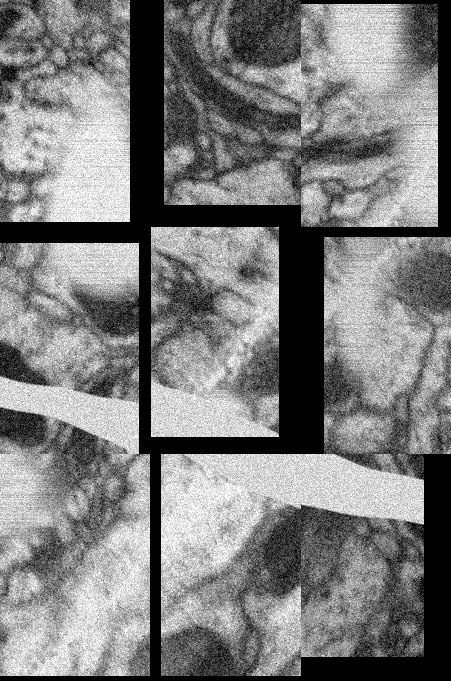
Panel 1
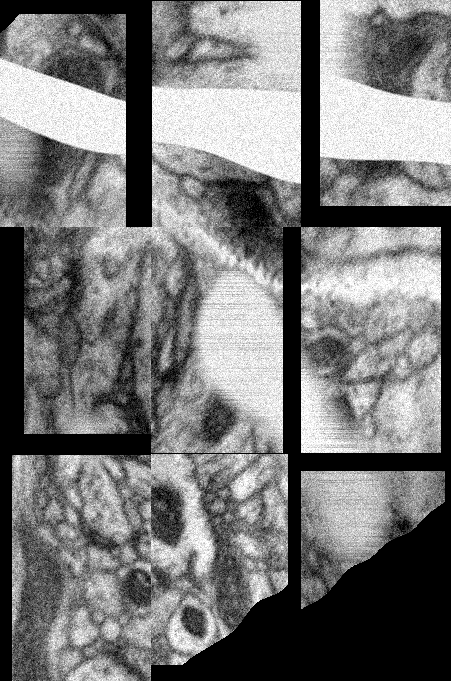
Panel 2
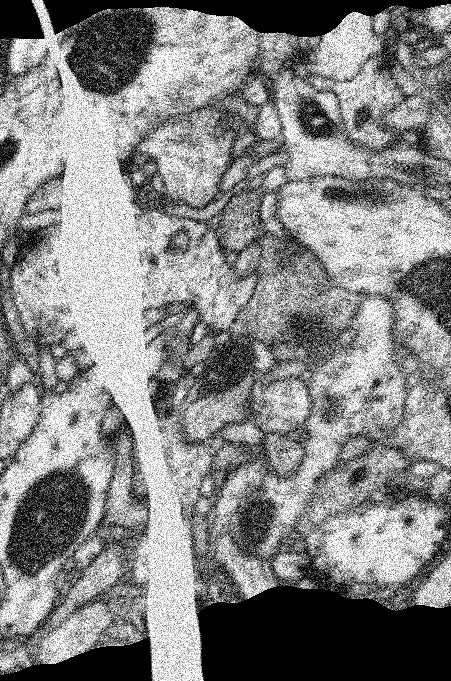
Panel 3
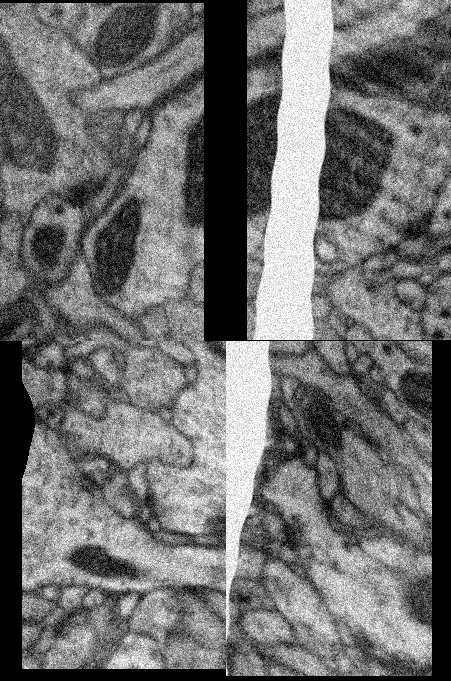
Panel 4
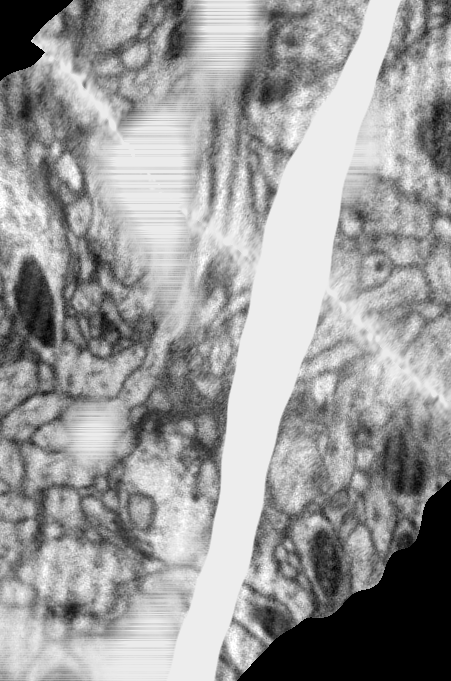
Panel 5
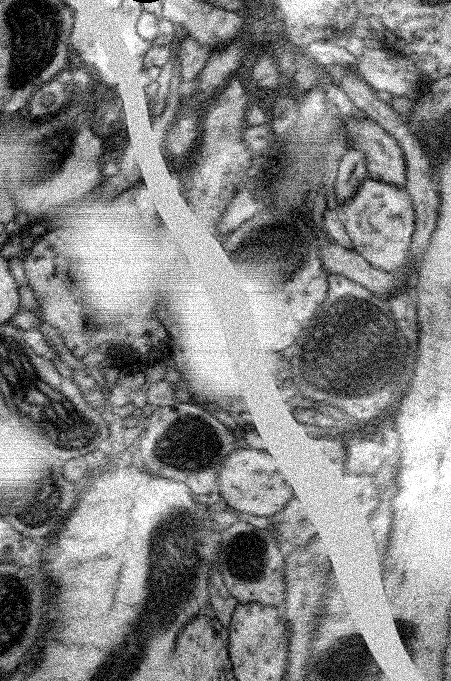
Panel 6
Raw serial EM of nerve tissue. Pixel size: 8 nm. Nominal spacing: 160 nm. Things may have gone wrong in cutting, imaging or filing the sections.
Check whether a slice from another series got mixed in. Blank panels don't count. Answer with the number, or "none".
6

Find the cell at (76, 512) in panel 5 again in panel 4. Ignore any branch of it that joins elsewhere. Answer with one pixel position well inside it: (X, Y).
(297, 658)

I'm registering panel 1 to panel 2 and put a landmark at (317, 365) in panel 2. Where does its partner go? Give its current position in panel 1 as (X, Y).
(71, 432)

